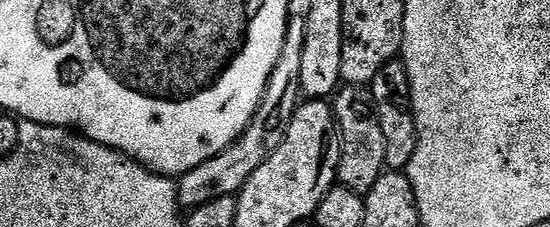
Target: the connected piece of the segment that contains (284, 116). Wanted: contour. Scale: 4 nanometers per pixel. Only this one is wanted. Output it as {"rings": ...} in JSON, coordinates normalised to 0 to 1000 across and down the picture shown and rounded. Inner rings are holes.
{"rings":[[[547,84],[527,88],[518,159],[518,203],[500,278],[482,388],[475,463],[464,489],[460,537],[445,573],[429,630],[416,643],[395,692],[376,700],[376,718],[362,718],[347,753],[340,753],[320,802],[322,894],[331,925],[349,930],[360,903],[376,894],[393,868],[422,868],[438,846],[445,797],[484,700],[515,630],[522,595],[522,559],[536,507],[547,405],[547,317],[551,313],[551,172],[555,167],[555,97]]]}

